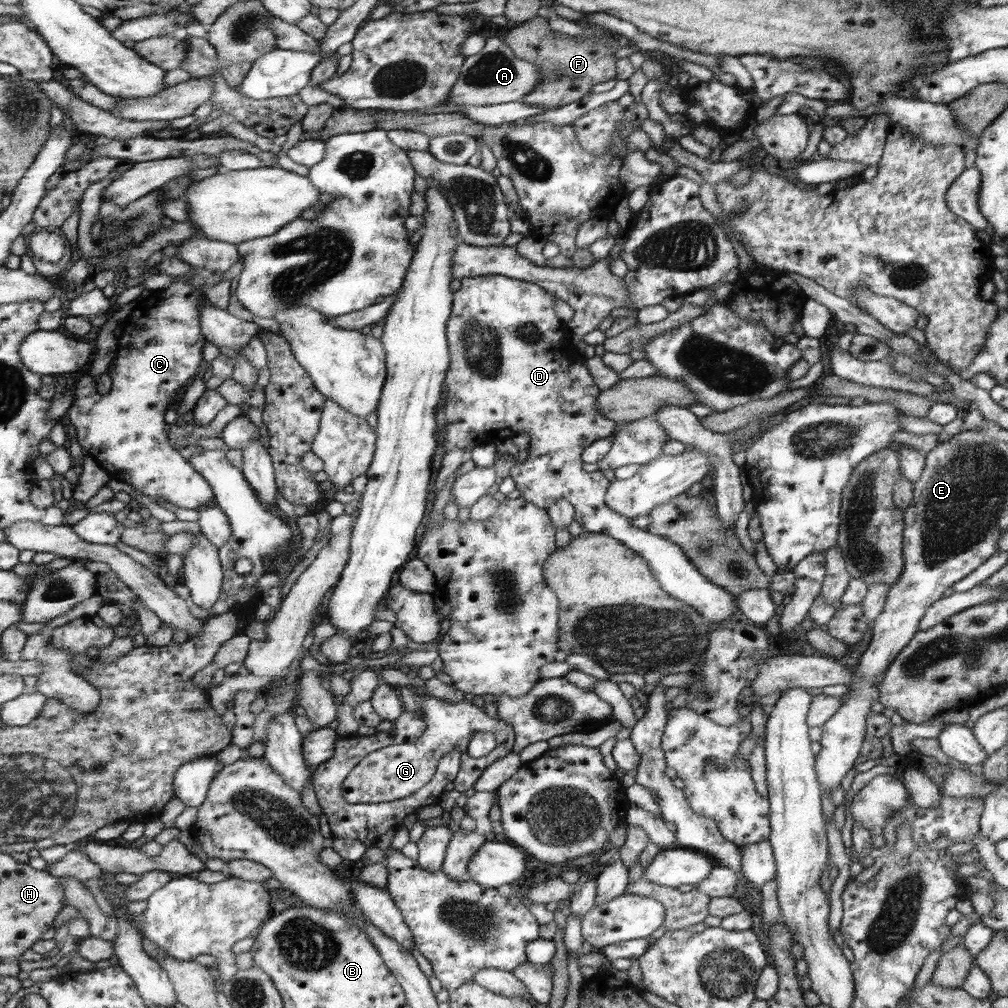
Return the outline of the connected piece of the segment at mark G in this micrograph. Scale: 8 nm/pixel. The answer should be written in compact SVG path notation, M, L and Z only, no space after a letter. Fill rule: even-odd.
M428 694L418 695L416 701L426 725L423 736L414 743L390 744L390 746L384 746L365 756L342 784L341 795L348 802L380 804L400 800L414 794L432 781L438 761L448 752L452 752L454 748L460 750L463 759L460 771L453 783L456 790L464 793L469 788L473 788L479 777L487 771L492 763L504 759L504 756L508 756L513 751L515 731L511 725L506 724L503 720L490 718L484 709L477 708L472 701L464 699L458 703L446 702L430 697ZM474 731L491 732L495 734L497 740L496 748L482 759L471 759L466 752L466 746Z

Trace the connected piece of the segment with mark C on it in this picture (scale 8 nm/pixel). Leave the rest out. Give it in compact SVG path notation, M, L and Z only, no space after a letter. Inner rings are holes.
M193 267L193 272L186 274L186 277L177 278L177 280L168 288L163 290L154 291L147 293L142 296L138 301L136 308L134 308L132 314L124 322L121 328L121 333L117 339L117 349L115 352L115 357L110 364L108 369L108 376L105 382L95 381L89 375L79 375L75 378L73 390L73 403L72 406L67 410L66 420L74 425L76 430L76 437L80 446L86 450L87 454L90 455L94 460L109 473L112 478L126 482L130 484L134 490L138 490L148 496L150 500L155 501L156 498L164 498L168 502L175 504L178 508L188 508L188 510L200 510L200 508L205 508L205 506L211 506L211 504L216 503L216 496L213 492L211 484L200 474L196 472L195 468L192 468L191 461L184 458L180 452L176 452L170 444L168 444L168 429L166 428L166 422L164 422L164 412L168 410L168 404L174 400L176 396L176 390L180 390L186 382L190 382L196 372L200 370L200 364L202 364L202 344L205 343L204 335L202 333L202 328L199 321L199 308L204 301L208 301L205 294L202 293L201 288L213 287L216 284L222 282L222 273L212 272L211 270L206 270L205 268L195 268Z

